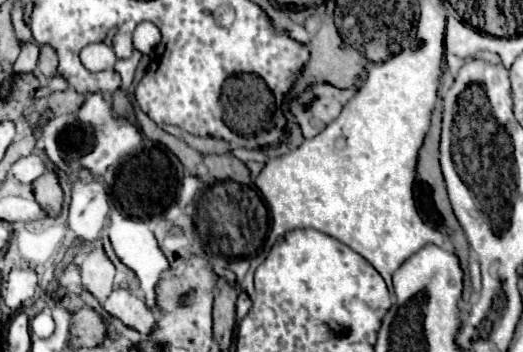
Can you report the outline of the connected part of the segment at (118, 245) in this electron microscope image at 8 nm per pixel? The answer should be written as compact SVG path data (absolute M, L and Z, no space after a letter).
M113 208L111 214L109 214L109 240L111 240L111 246L115 250L115 254L119 256L119 260L135 272L137 280L139 280L139 286L143 290L143 298L145 298L145 304L149 310L153 312L159 312L159 302L157 302L157 284L161 280L161 274L169 270L169 260L165 258L165 254L161 252L159 244L157 244L157 238L155 234L149 230L147 222L143 220L129 220L125 216L125 212Z

